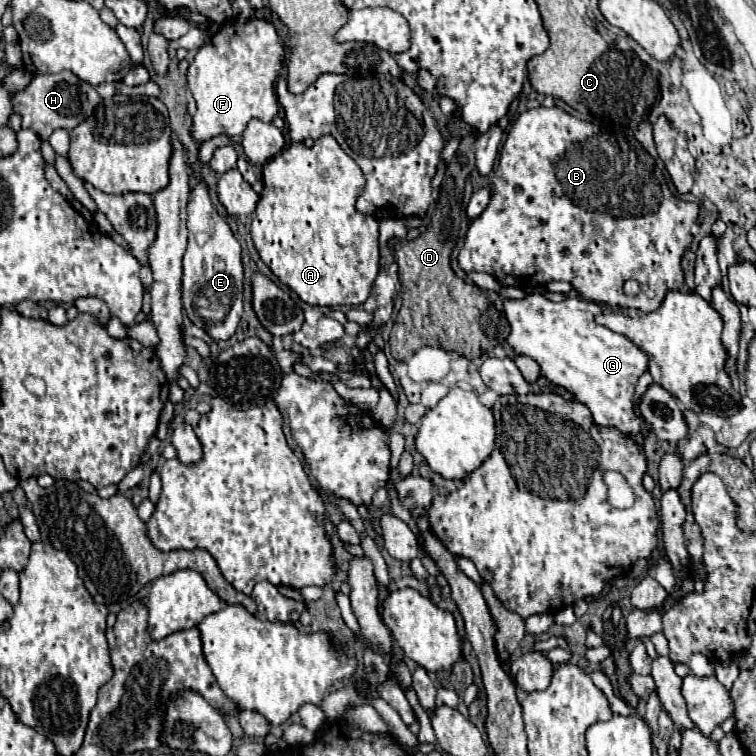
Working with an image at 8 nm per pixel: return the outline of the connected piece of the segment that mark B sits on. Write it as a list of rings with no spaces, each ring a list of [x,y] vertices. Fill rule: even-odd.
[[[538,107],[538,109],[524,111],[516,119],[512,129],[508,131],[506,141],[504,141],[502,151],[500,151],[498,167],[496,167],[496,171],[492,175],[492,199],[490,199],[488,207],[482,211],[482,215],[472,221],[472,225],[468,229],[468,235],[466,235],[466,243],[458,253],[458,265],[464,271],[490,273],[490,275],[494,275],[498,279],[498,283],[502,283],[506,287],[510,287],[510,285],[520,287],[526,293],[532,293],[540,283],[568,281],[568,283],[572,283],[574,291],[580,297],[588,299],[588,301],[608,305],[612,309],[616,309],[616,307],[618,309],[638,309],[642,313],[648,313],[648,311],[654,311],[664,301],[664,295],[668,291],[672,291],[672,289],[682,291],[684,289],[684,277],[682,277],[680,259],[682,259],[684,251],[692,243],[690,227],[696,223],[696,219],[698,219],[698,205],[682,201],[670,191],[662,171],[656,169],[656,161],[650,157],[648,151],[644,151],[644,147],[638,141],[630,141],[624,135],[614,135],[614,133],[610,133],[606,129],[600,129],[598,125],[594,125],[590,121],[576,119],[570,113],[566,113],[564,109],[560,109],[560,107],[550,107],[550,109]],[[628,279],[638,281],[638,285],[640,285],[638,295],[624,293],[624,283]]]

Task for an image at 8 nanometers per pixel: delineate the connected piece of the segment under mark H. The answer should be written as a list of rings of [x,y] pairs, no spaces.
[[[60,71],[56,75],[32,75],[32,81],[12,97],[14,111],[22,117],[22,129],[34,131],[40,139],[48,139],[54,129],[74,129],[92,115],[100,101],[102,99],[96,89],[78,79],[72,71]]]

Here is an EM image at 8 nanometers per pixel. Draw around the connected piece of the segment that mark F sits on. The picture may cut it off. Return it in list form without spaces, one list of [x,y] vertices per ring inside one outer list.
[[[230,19],[222,29],[198,49],[188,67],[188,85],[196,101],[190,135],[196,143],[210,141],[216,135],[242,135],[250,119],[270,123],[278,113],[274,81],[282,69],[284,47],[272,23],[250,19],[246,25]]]

